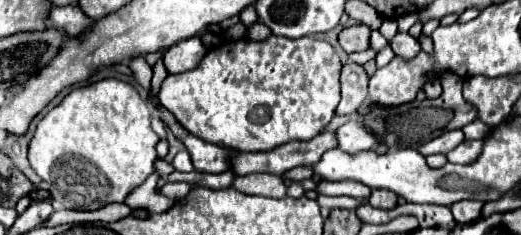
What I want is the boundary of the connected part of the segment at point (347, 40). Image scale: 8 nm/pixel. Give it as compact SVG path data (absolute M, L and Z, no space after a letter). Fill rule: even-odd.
M355 24L355 26L343 28L343 32L339 34L339 44L347 54L363 52L369 48L369 34L371 30L365 24Z

